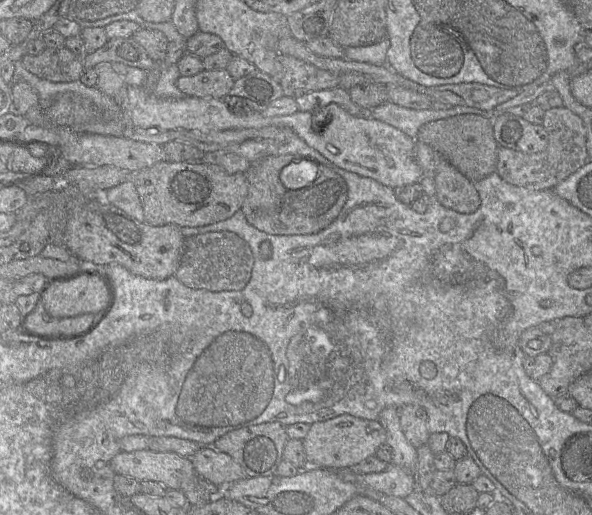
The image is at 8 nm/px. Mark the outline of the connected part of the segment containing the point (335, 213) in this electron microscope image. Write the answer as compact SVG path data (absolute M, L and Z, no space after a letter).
M283 154L251 163L246 173L249 190L241 206L249 224L272 235L308 235L327 228L339 216L347 201L348 188L345 180L329 167L321 166L316 179L303 188L286 186L281 181L282 170L302 160L309 159Z

